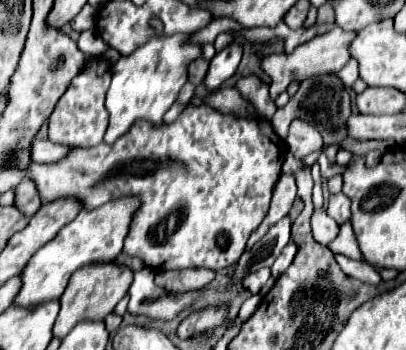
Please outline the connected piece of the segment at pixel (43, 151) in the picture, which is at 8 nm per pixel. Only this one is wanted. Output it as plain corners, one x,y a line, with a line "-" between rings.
33,140
33,154
31,154
31,160
33,162
55,162
59,158
63,158
63,154
67,154
67,146
57,146
49,140

